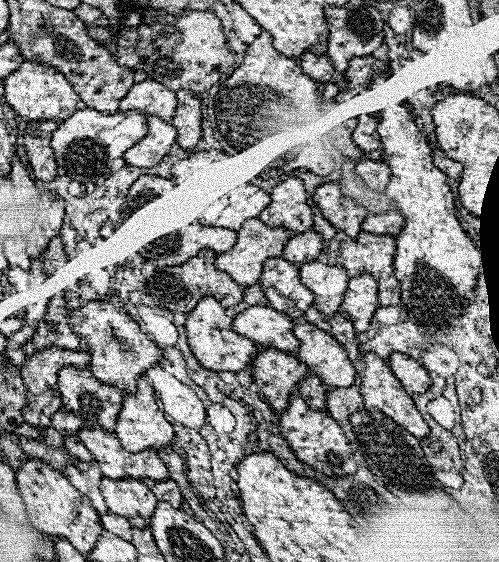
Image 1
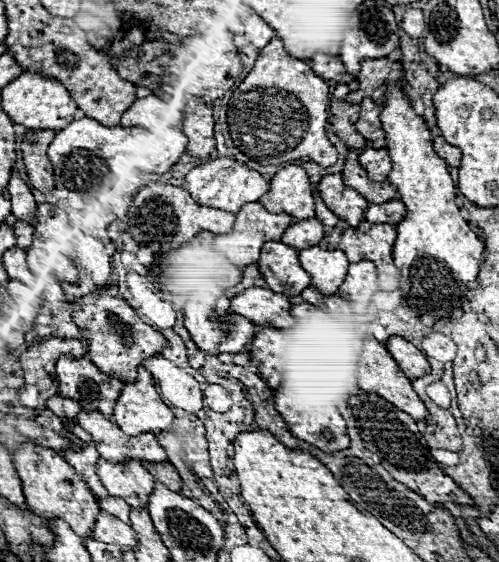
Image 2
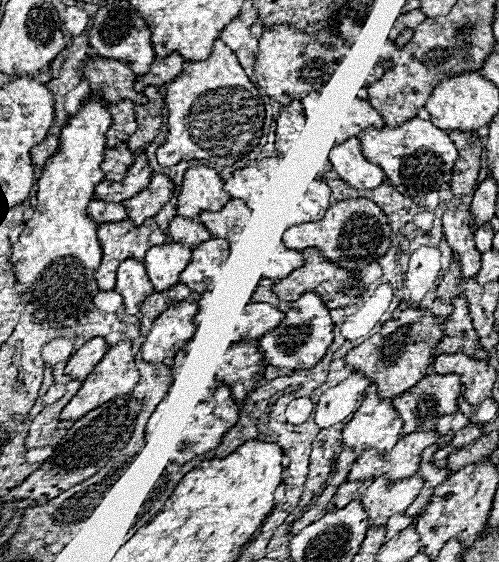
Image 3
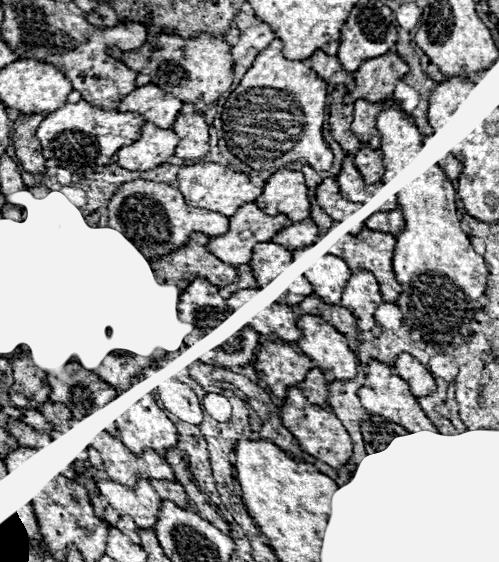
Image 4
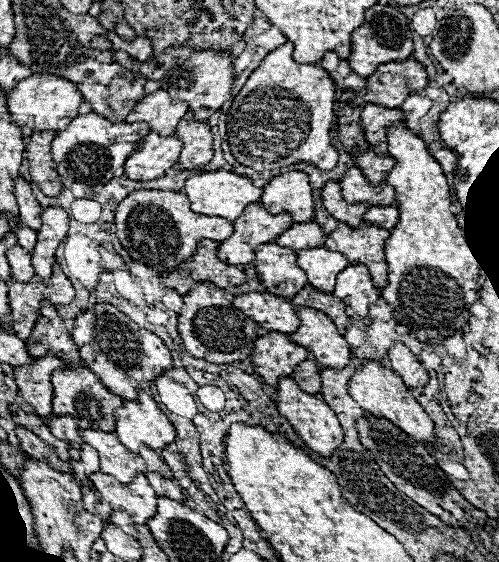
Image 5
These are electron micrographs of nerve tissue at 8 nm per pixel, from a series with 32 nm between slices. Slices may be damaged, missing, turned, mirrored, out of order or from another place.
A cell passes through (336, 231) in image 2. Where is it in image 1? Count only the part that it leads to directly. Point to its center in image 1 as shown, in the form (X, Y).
(372, 254)

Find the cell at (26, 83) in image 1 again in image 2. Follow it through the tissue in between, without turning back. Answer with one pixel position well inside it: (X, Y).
(38, 102)

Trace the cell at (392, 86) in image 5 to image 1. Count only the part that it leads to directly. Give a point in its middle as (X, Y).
(360, 69)

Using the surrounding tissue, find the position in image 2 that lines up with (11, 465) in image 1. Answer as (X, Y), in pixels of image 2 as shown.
(7, 444)

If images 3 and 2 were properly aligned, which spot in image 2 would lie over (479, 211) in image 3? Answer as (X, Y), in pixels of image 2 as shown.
(26, 210)

